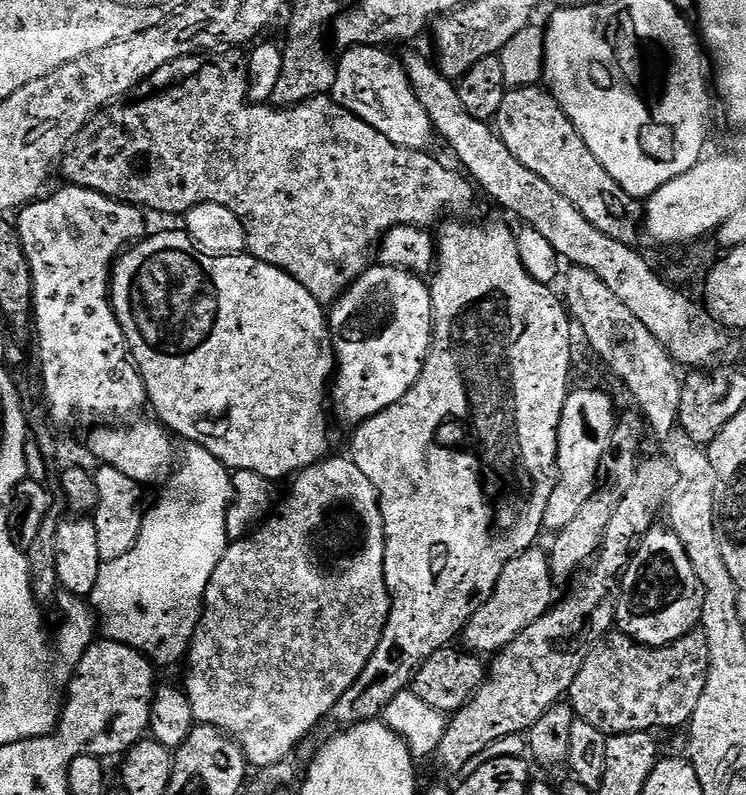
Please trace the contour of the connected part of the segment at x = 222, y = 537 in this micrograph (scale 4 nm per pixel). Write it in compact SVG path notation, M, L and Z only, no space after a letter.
M197 444L185 445L186 452L184 454L184 462L175 467L175 470L169 475L165 481L166 486L162 492L157 496L154 504L147 507L145 511L142 530L140 531L138 542L132 547L129 554L124 554L120 558L105 560L101 563L98 572L97 585L92 591L90 602L94 604L95 608L100 614L100 622L102 624L101 632L105 639L122 642L131 648L137 649L143 653L155 665L166 666L172 664L180 659L180 661L187 655L187 650L192 642L193 634L196 632L197 624L203 616L204 598L206 586L209 585L210 578L213 577L214 570L217 569L225 550L230 541L226 534L226 514L228 513L229 504L233 498L232 475L231 471L225 467L220 460L214 458L212 454L204 447Z

